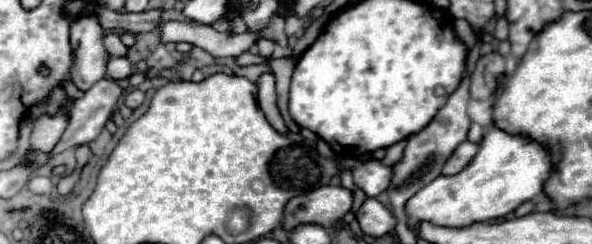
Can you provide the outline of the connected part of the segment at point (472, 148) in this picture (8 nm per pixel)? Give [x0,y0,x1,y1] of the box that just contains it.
[443,141,477,175]

